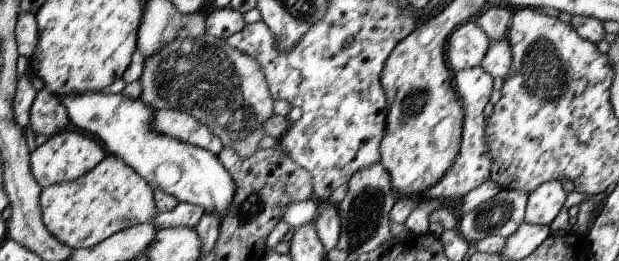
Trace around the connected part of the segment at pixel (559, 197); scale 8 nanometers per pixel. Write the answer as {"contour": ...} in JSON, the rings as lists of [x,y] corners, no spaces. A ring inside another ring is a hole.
{"contour":[[[560,181],[544,182],[529,194],[524,223],[549,226],[566,202],[567,195]]]}

